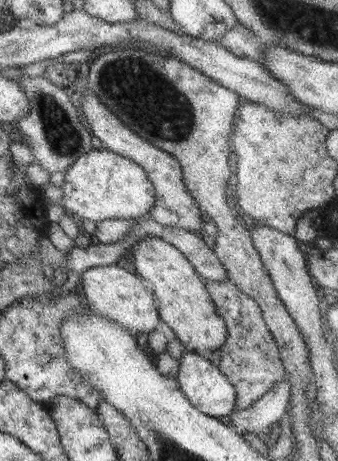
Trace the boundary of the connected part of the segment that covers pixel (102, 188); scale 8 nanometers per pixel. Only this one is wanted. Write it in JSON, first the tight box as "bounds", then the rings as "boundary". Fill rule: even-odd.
{"bounds":[62,148,156,222],"boundary":[[[106,148],[92,149],[83,154],[65,171],[62,185],[62,208],[71,210],[82,220],[100,222],[108,219],[140,219],[147,216],[156,202],[155,188],[147,177],[146,171],[136,162],[124,158]]]}

